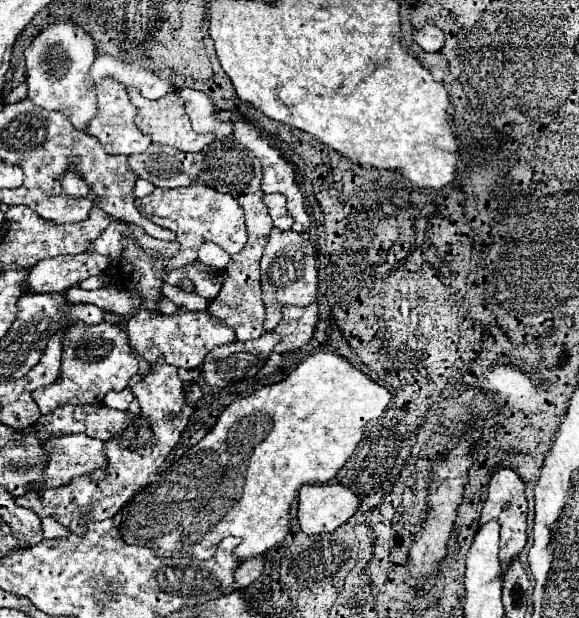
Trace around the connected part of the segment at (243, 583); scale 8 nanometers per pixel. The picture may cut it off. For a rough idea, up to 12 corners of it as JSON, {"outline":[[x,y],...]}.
{"outline":[[264,556],[240,564],[234,582],[250,586],[264,568]]}

